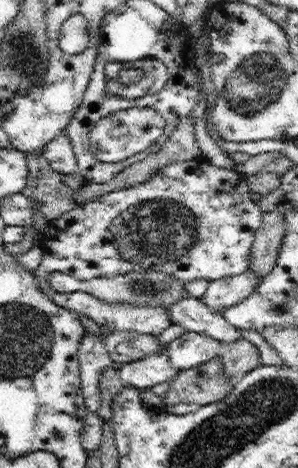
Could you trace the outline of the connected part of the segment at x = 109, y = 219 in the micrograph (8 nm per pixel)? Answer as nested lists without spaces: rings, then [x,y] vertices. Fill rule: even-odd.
[[[202,157],[197,159],[192,159],[190,161],[180,161],[176,163],[171,163],[166,165],[162,170],[158,170],[148,181],[144,183],[139,183],[130,187],[125,187],[119,190],[111,191],[110,193],[104,194],[99,198],[94,198],[93,200],[78,203],[78,205],[71,209],[69,212],[62,214],[56,219],[49,220],[49,226],[47,228],[46,234],[48,234],[48,241],[44,244],[44,256],[42,257],[41,263],[34,271],[34,278],[38,280],[39,287],[42,288],[42,292],[46,292],[46,296],[50,297],[50,300],[58,306],[69,309],[72,313],[78,314],[80,316],[86,316],[90,319],[93,319],[99,325],[108,325],[110,331],[116,330],[130,330],[130,332],[138,332],[141,334],[154,334],[159,336],[170,324],[169,314],[166,313],[166,308],[164,306],[134,306],[132,304],[126,304],[124,302],[112,302],[108,303],[100,298],[96,298],[90,293],[83,291],[75,291],[72,293],[60,293],[52,288],[50,285],[50,273],[54,271],[59,271],[60,273],[66,273],[79,279],[81,281],[90,281],[94,277],[114,277],[120,273],[128,273],[130,271],[138,271],[138,269],[145,269],[146,271],[153,270],[156,272],[163,272],[168,274],[182,283],[190,283],[194,279],[206,279],[206,281],[212,282],[228,276],[237,276],[242,273],[245,273],[249,269],[250,265],[250,252],[253,244],[253,239],[257,229],[262,225],[263,211],[260,209],[260,206],[256,204],[256,201],[250,198],[252,194],[251,189],[248,187],[247,180],[244,176],[240,175],[234,169],[230,168],[221,168],[214,164],[211,164],[209,161],[203,160]]]

